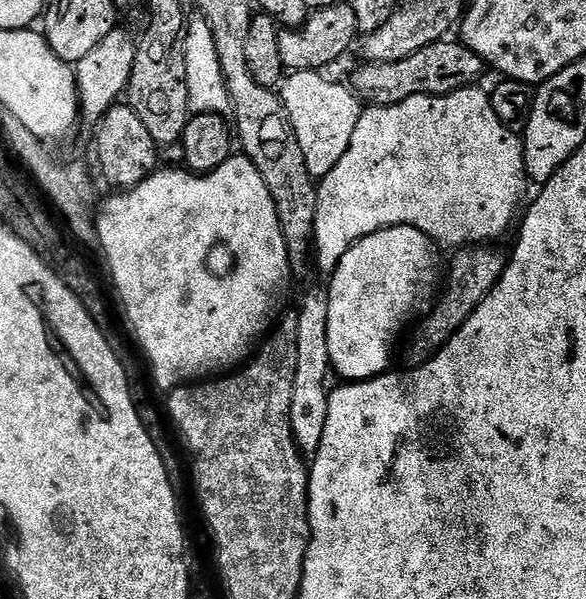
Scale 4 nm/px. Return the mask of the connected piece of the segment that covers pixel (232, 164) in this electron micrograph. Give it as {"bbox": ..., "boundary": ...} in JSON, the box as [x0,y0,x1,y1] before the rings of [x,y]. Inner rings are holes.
{"bbox":[96,153,291,393],"boundary":[[[244,153],[229,156],[219,169],[208,173],[190,173],[188,170],[163,171],[157,169],[137,187],[124,193],[113,193],[113,196],[96,212],[100,250],[105,251],[105,259],[109,262],[109,271],[113,274],[113,283],[121,294],[121,303],[125,306],[125,315],[149,358],[149,367],[153,370],[153,379],[165,393],[176,387],[192,384],[194,381],[205,381],[222,373],[232,372],[240,368],[254,354],[255,348],[266,338],[271,324],[274,322],[273,310],[285,299],[285,290],[289,287],[291,272],[289,270],[289,254],[283,241],[283,229],[279,225],[279,213],[275,213],[275,201],[271,197],[271,189],[259,177],[259,169]]]}

